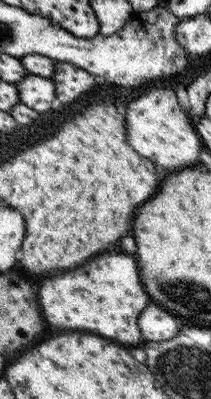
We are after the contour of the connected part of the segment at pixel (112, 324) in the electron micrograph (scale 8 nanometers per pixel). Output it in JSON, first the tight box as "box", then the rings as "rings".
{"box":[37,253,148,345],"rings":[[[100,253],[72,271],[42,279],[37,302],[44,319],[54,327],[76,329],[126,345],[142,341],[136,317],[148,303],[148,297],[140,285],[136,261],[126,253]]]}

